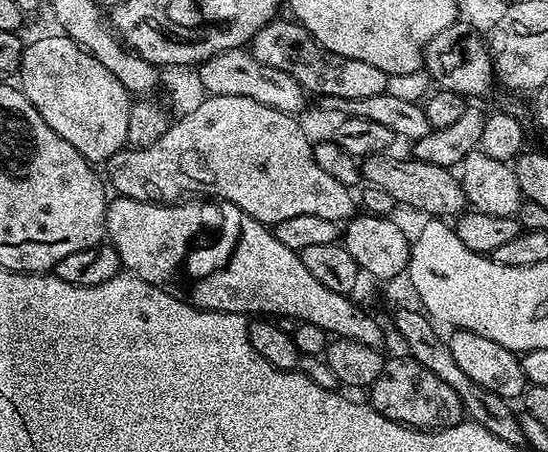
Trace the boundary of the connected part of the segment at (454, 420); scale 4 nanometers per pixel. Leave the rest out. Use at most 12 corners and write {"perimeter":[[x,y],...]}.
{"perimeter":[[408,354],[386,359],[373,409],[411,428],[466,419],[459,394]]}

